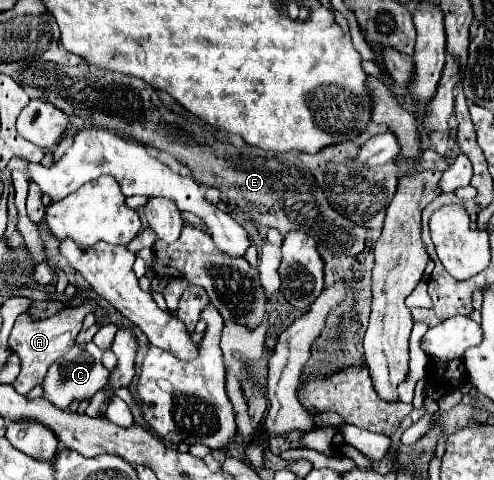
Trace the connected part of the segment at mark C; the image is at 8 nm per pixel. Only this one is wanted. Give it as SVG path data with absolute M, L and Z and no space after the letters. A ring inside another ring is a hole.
M93 342L73 346L67 352L67 356L63 356L63 360L55 360L55 364L51 364L51 368L47 370L47 376L41 384L43 398L51 402L55 408L67 410L75 400L81 402L81 400L93 398L93 394L107 384L107 376L109 376L109 370L101 364L101 350Z

